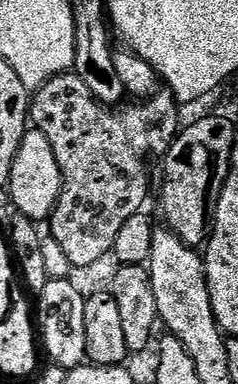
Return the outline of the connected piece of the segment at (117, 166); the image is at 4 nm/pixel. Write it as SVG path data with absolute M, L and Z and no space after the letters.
M73 71L49 79L29 101L30 124L40 129L49 139L63 176L59 202L55 204L49 218L49 236L57 241L74 267L95 265L106 253L108 256L114 250L121 227L125 227L125 223L128 219L133 219L133 215L140 213L147 201L147 169L138 147L135 146L135 133L127 129L126 123L115 113L118 112L98 101L83 78Z

